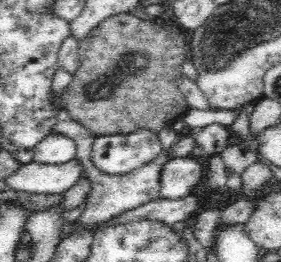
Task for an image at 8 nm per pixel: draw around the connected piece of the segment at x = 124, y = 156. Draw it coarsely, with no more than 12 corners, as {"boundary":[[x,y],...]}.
{"boundary":[[156,133],[96,136],[93,166],[125,175],[163,152]]}

